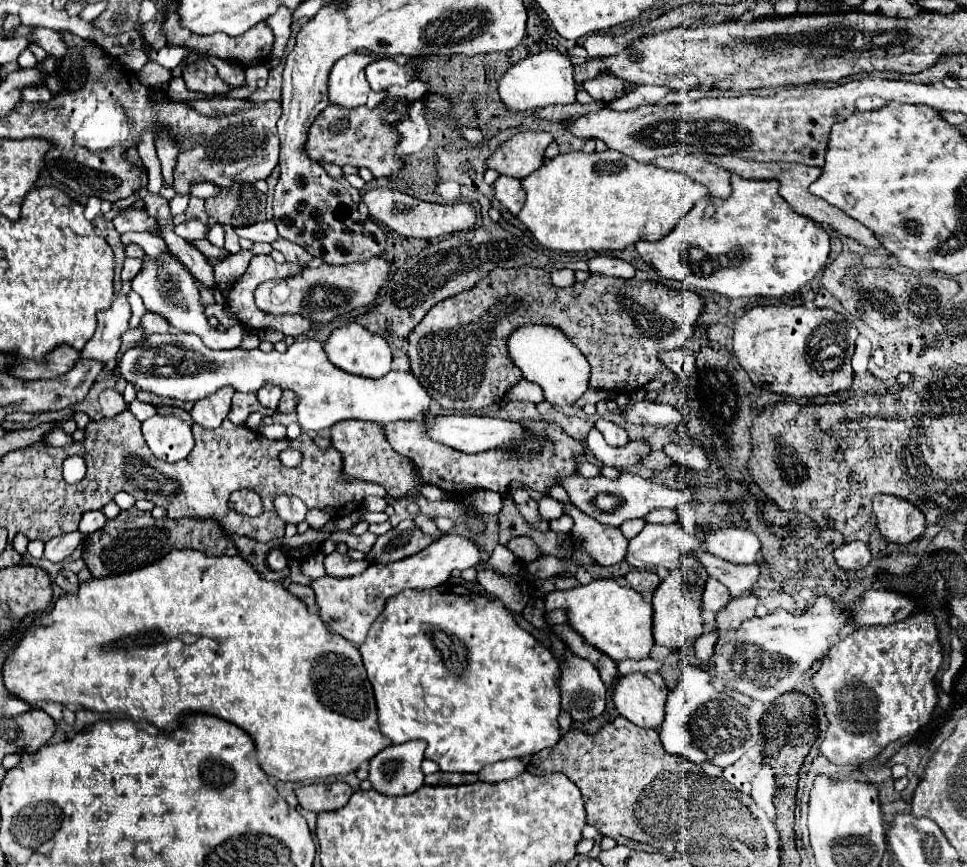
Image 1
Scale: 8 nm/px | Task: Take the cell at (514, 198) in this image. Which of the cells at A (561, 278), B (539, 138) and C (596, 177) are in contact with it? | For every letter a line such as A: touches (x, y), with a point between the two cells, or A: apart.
A: apart
B: touches (511, 176)
C: touches (524, 197)

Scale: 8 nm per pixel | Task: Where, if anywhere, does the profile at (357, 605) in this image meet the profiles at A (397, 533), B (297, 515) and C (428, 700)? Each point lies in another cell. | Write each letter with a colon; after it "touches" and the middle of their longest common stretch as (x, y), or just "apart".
A: touches (407, 556)
B: apart
C: touches (393, 596)

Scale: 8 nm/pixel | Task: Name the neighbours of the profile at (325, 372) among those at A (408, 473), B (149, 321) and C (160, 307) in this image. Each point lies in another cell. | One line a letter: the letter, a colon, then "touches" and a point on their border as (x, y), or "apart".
A: touches (358, 420)
B: touches (159, 333)
C: touches (203, 342)

